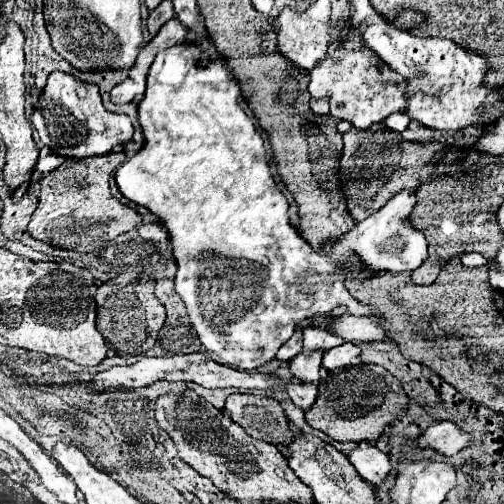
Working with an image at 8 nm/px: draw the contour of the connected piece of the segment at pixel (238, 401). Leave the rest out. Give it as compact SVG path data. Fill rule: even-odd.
M231 394L227 398L227 404L225 404L225 412L227 416L239 424L249 436L253 438L261 438L263 442L269 442L273 446L283 446L283 450L293 442L293 432L289 428L289 420L281 408L281 404L273 398L267 398L267 396L255 396L255 394Z

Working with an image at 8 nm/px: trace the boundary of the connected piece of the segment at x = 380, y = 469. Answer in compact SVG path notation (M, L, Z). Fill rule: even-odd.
M355 446L347 458L361 474L361 478L365 478L373 486L383 484L391 472L389 456L375 446Z

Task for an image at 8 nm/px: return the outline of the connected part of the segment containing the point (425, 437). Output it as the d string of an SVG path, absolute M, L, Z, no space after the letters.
M441 422L441 424L431 424L429 428L425 428L417 436L415 444L419 448L431 448L443 456L455 456L459 450L471 444L471 434L451 422Z

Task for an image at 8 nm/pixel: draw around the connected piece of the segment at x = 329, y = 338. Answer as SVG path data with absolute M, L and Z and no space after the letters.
M305 326L303 330L303 350L331 350L343 344L343 338L329 334L329 330L313 330L313 326Z

